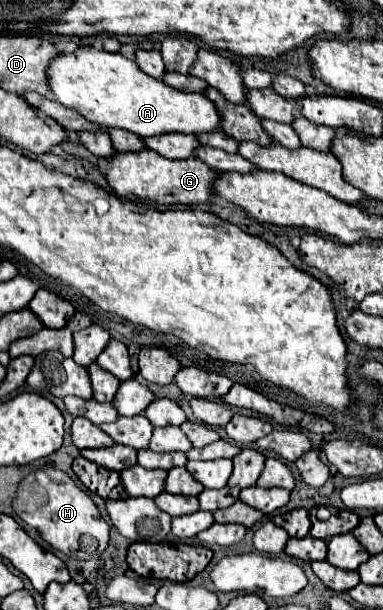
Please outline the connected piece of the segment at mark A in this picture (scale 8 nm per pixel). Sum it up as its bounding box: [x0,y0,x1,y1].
[47,47,219,137]

